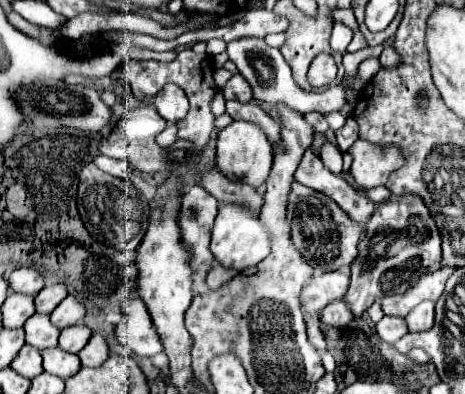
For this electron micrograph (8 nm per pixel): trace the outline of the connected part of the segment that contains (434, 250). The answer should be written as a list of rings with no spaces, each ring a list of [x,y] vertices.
[[[399,196],[393,200],[397,208],[381,204],[369,218],[365,238],[359,244],[359,256],[351,264],[351,286],[343,298],[349,310],[359,318],[375,300],[389,294],[403,294],[421,276],[441,268],[441,236],[439,230],[417,196]]]

